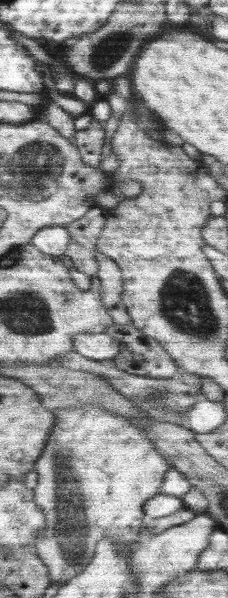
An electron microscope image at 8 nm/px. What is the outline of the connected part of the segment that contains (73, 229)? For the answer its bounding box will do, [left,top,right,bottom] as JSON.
[64,206,105,277]

